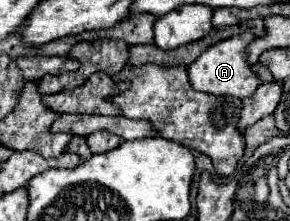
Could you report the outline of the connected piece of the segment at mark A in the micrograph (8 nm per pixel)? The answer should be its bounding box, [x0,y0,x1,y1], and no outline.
[189,32,261,98]

